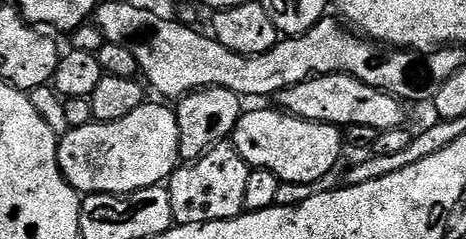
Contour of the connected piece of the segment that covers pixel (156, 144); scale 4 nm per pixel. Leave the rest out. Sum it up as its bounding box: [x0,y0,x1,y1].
[57,105,181,193]

